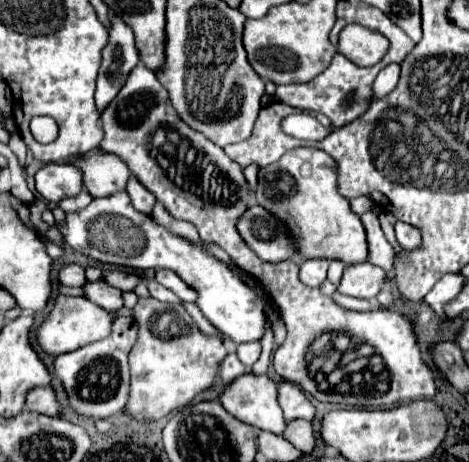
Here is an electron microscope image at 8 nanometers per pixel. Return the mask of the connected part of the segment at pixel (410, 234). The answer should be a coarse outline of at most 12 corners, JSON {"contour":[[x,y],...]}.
{"contour":[[396,221],[395,236],[407,251],[421,249],[421,229]]}

